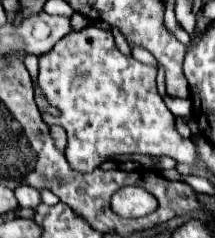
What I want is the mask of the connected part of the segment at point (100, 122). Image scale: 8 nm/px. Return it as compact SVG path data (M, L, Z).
M88 25L60 39L52 51L38 57L36 87L52 107L60 109L60 117L44 113L42 119L66 129L68 143L64 155L72 169L80 173L90 173L116 155L134 153L166 155L184 165L196 161L194 143L180 137L174 115L156 89L156 69L122 55L110 31Z

